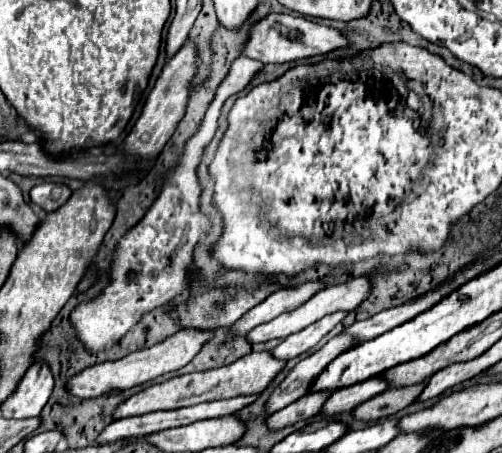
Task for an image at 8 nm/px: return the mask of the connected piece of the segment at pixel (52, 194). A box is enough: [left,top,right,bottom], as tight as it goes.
[29,184,71,212]

